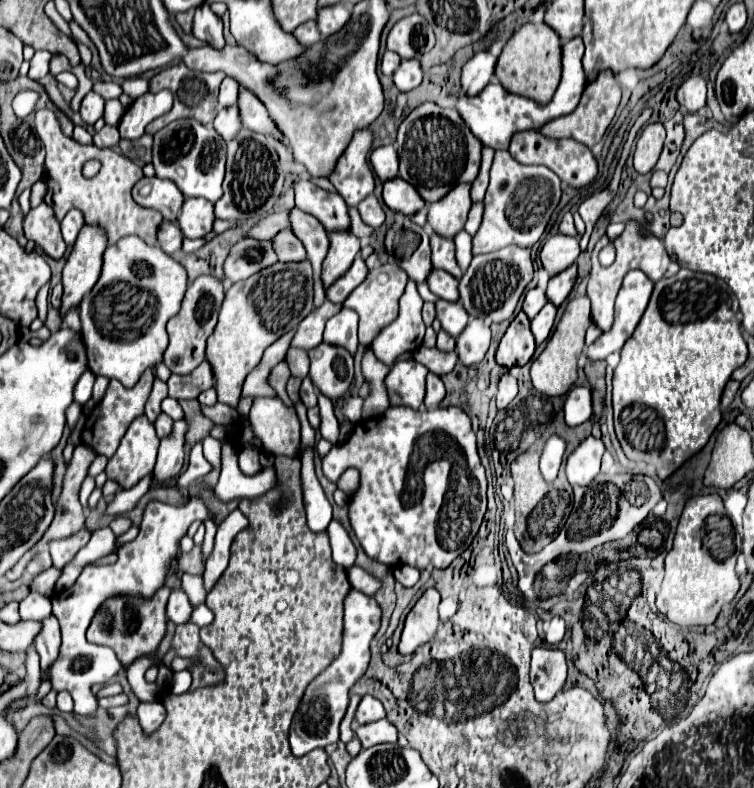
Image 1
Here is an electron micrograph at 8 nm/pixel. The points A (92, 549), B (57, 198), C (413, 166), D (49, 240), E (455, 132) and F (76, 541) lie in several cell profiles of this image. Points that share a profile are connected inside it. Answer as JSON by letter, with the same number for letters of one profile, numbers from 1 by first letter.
{"A":1,"B":2,"C":3,"D":4,"E":3,"F":5}

